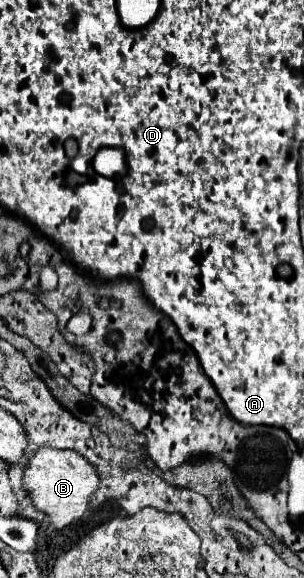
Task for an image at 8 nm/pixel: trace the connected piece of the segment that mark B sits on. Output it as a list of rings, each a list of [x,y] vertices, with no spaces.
[[[37,447],[23,469],[23,489],[31,497],[37,511],[43,511],[55,529],[63,529],[69,523],[81,519],[87,509],[89,497],[99,485],[97,471],[75,451],[61,451],[51,447]]]

